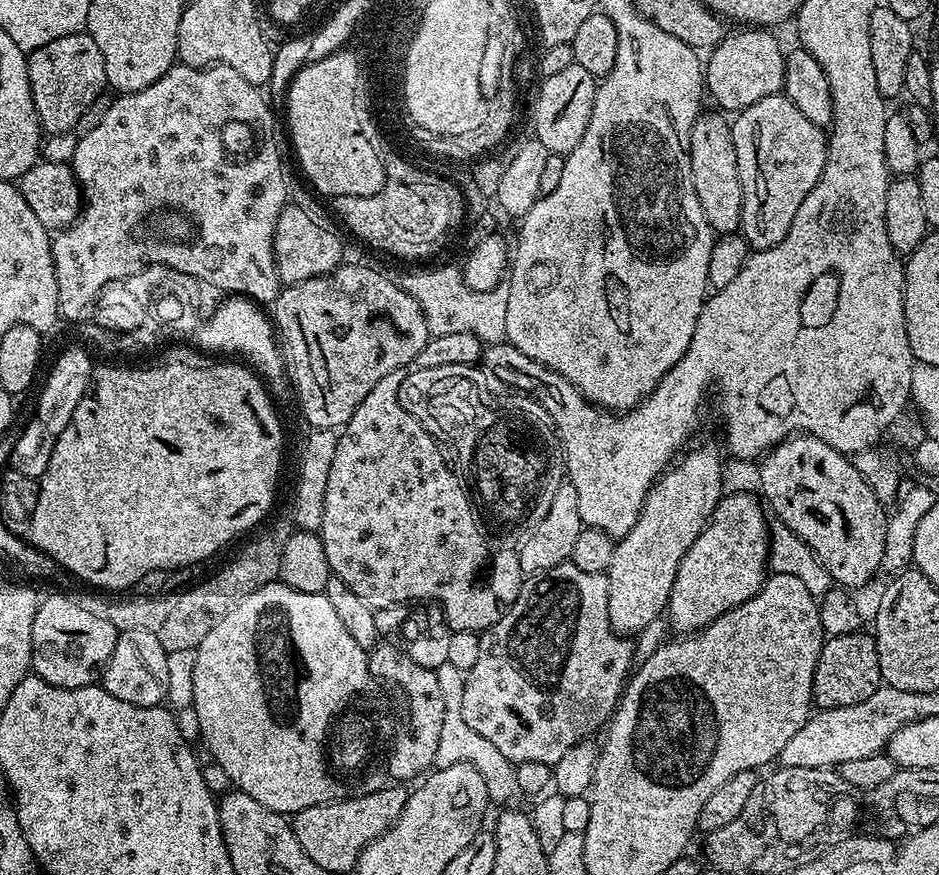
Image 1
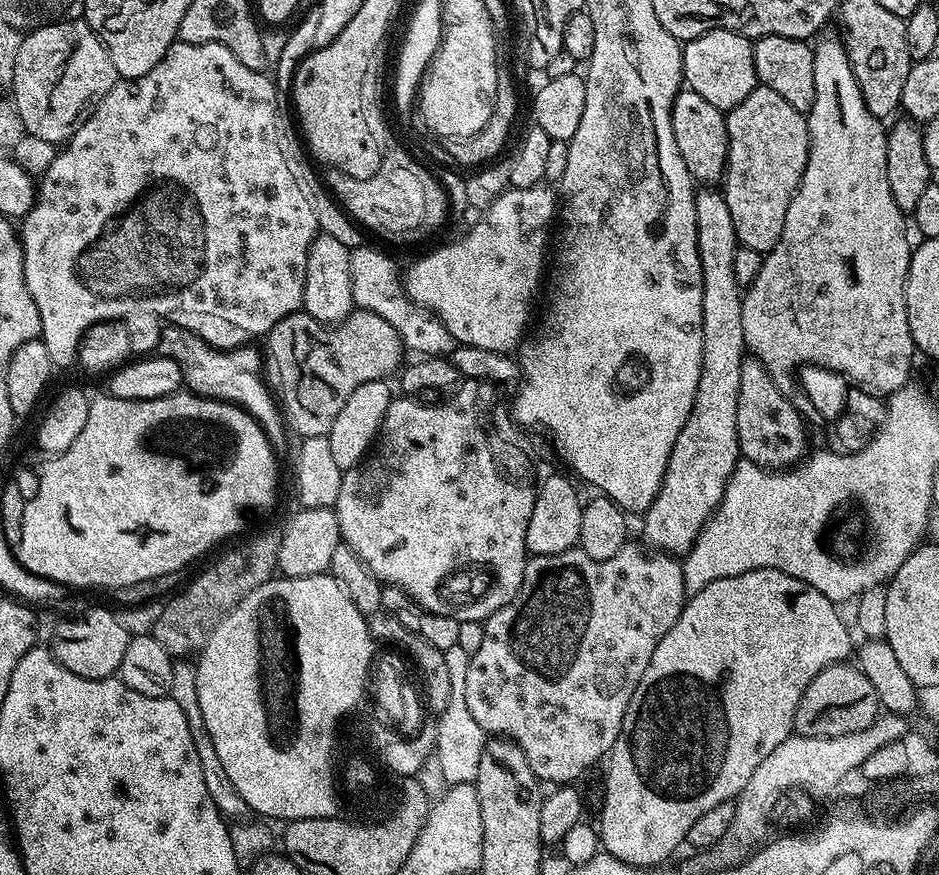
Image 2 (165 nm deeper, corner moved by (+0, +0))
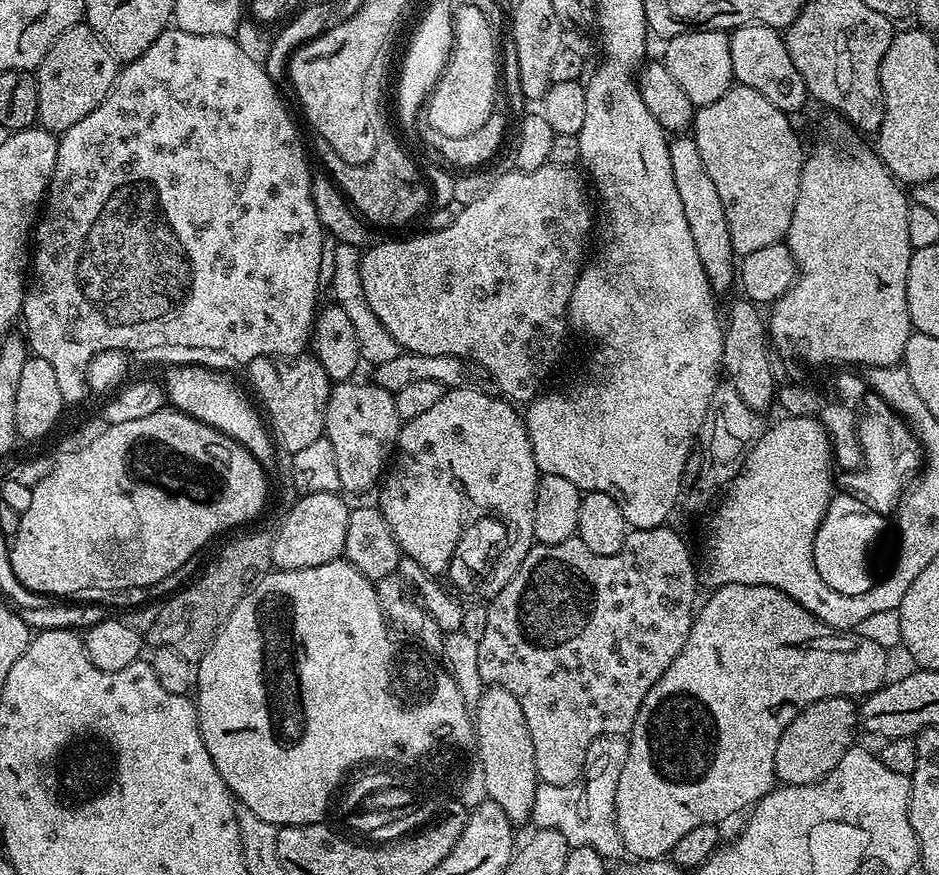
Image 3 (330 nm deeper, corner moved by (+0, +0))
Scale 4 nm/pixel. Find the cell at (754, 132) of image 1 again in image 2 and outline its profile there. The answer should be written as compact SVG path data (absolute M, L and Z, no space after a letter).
M758 86L738 106L727 109L728 166L722 181L726 206L734 218L737 241L767 254L782 238L786 210L808 161L808 117L794 110L775 90Z

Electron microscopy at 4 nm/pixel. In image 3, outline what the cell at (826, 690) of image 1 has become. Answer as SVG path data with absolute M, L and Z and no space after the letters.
M835 696L814 702L806 706L782 730L782 738L778 738L778 746L774 750L774 766L776 778L784 786L801 786L816 784L823 776L830 774L838 762L842 762L842 754L853 747L858 732L858 704L855 699L846 696Z

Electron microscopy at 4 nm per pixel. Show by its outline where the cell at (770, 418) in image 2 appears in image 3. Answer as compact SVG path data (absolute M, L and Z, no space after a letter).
M737 298L726 312L724 329L724 362L723 375L727 383L732 384L748 407L764 410L773 407L774 397L777 395L778 383L772 373L772 360L768 357L770 337L766 327L765 317L760 316L761 309L750 300Z

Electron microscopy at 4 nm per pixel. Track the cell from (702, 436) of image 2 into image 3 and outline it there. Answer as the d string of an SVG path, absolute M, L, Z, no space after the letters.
M676 134L668 141L670 150L670 170L674 174L674 186L678 189L682 211L686 213L686 223L690 225L690 238L694 238L694 250L698 250L698 258L702 262L702 270L706 270L706 278L710 282L713 293L728 292L738 280L738 257L732 250L730 242L730 226L726 222L726 209L722 207L718 190L706 174L706 166L702 162L702 154L698 154L695 139L688 134Z

